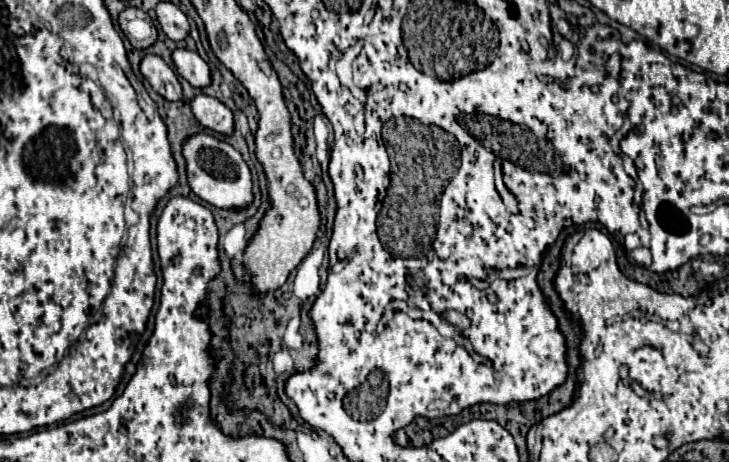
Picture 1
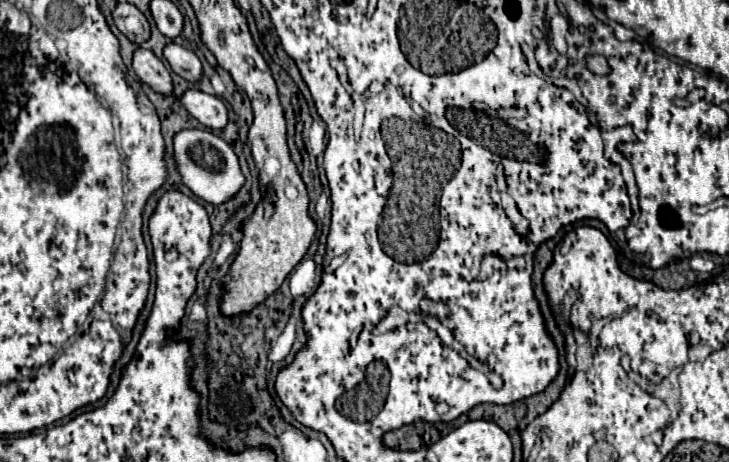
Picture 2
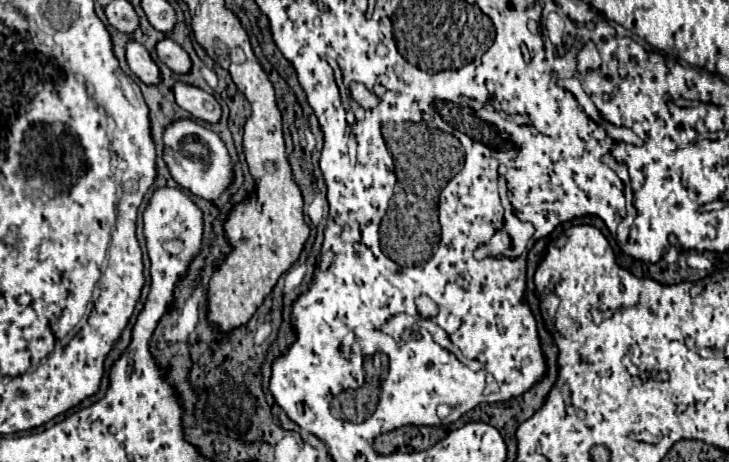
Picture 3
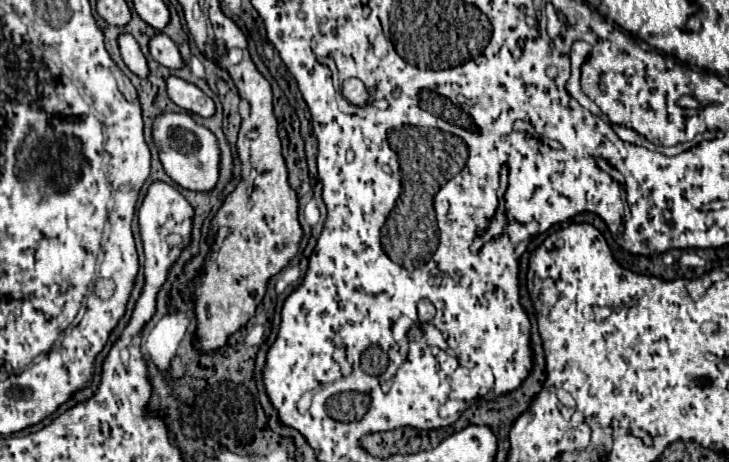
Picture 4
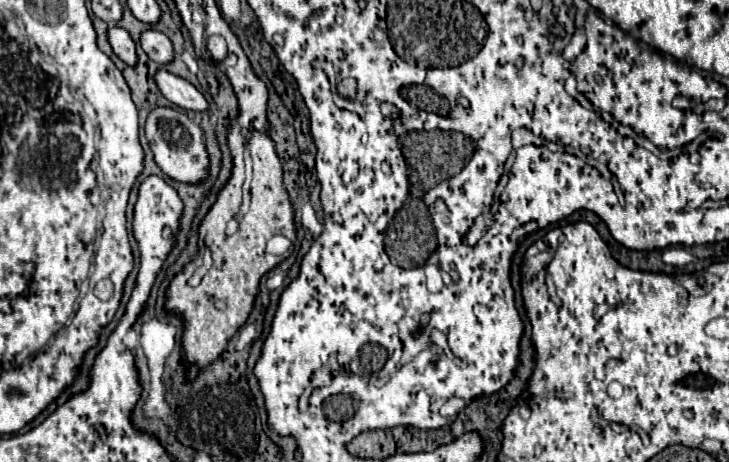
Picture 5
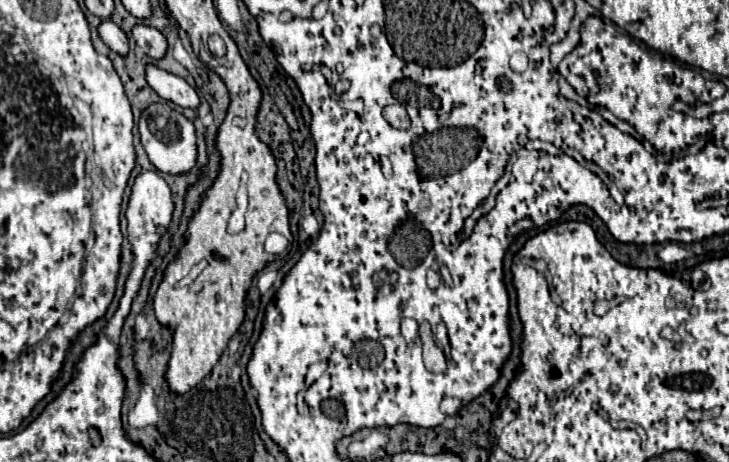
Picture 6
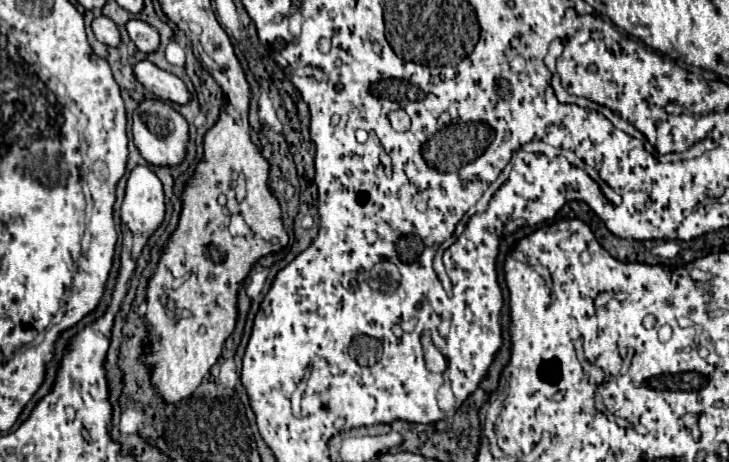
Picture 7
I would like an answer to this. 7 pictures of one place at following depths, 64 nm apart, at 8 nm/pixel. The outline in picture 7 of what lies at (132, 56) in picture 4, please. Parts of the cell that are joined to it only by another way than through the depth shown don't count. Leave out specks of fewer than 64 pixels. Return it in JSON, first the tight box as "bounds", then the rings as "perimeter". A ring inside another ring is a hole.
{"bounds":[92,16,122,48],"perimeter":[[[96,16],[96,20],[92,22],[92,30],[94,30],[96,38],[98,38],[102,44],[108,44],[108,46],[112,46],[112,48],[116,48],[116,46],[122,44],[118,26],[116,26],[110,18],[106,18],[106,16]]]}

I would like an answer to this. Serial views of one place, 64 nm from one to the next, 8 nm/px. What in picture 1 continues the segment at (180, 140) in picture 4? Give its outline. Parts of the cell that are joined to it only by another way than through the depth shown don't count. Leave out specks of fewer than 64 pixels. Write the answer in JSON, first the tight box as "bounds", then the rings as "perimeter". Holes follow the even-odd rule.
{"bounds":[184,134,254,210],"perimeter":[[[196,134],[192,136],[192,140],[188,140],[188,144],[184,144],[184,158],[188,164],[188,184],[192,192],[204,202],[224,210],[248,208],[254,202],[250,168],[244,162],[242,154],[230,144],[220,142],[208,134]]]}

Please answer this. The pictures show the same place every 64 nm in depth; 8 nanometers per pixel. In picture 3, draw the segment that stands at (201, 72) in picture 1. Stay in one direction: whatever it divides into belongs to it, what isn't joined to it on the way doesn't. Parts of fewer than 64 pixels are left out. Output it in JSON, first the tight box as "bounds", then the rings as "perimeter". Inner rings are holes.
{"bounds":[156,38,192,74],"perimeter":[[[164,38],[158,46],[156,46],[158,58],[176,74],[188,74],[192,70],[192,60],[190,54],[178,46],[176,42],[172,42],[170,38]]]}

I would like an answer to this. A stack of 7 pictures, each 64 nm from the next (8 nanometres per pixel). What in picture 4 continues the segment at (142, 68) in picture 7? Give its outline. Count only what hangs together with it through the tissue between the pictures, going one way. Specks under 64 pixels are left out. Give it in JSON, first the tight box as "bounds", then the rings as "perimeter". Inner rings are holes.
{"bounds":[166,76,216,118],"perimeter":[[[170,76],[166,80],[166,88],[168,88],[168,96],[170,100],[180,106],[182,110],[186,112],[192,112],[196,116],[202,116],[202,118],[210,118],[216,114],[216,106],[214,106],[214,100],[204,94],[198,86],[182,80],[182,78],[176,78],[176,76]]]}

